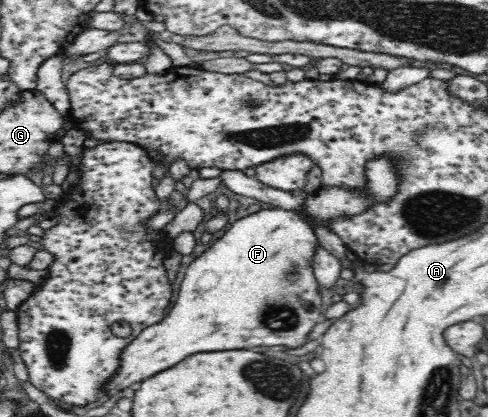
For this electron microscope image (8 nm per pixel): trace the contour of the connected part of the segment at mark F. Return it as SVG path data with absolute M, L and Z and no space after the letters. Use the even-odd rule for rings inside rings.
M265 209L237 219L221 238L207 246L207 250L189 265L169 314L161 322L144 328L121 350L117 372L101 386L101 393L107 398L109 390L118 392L129 386L136 387L143 379L167 370L197 352L247 350L253 346L297 348L305 344L307 334L323 318L321 287L314 280L312 268L317 246L320 244L312 226L299 213Z

